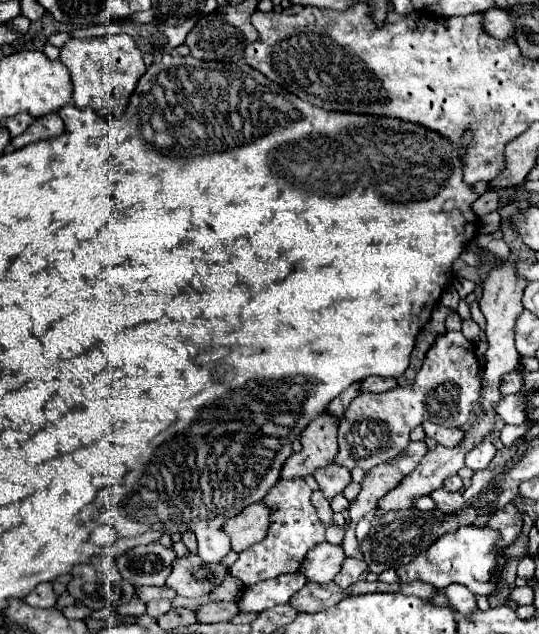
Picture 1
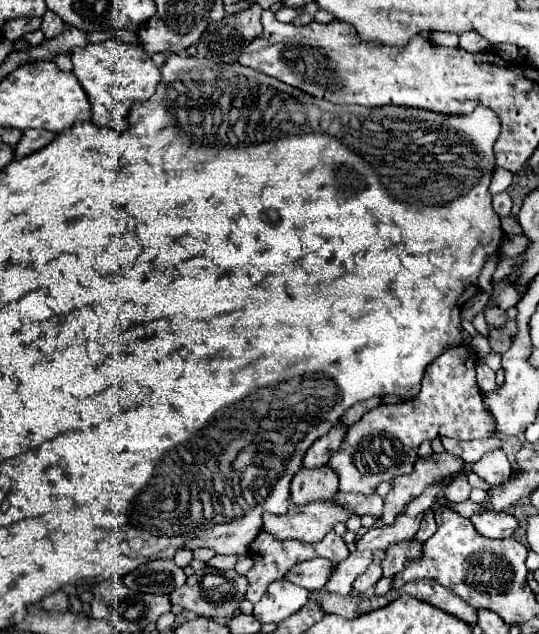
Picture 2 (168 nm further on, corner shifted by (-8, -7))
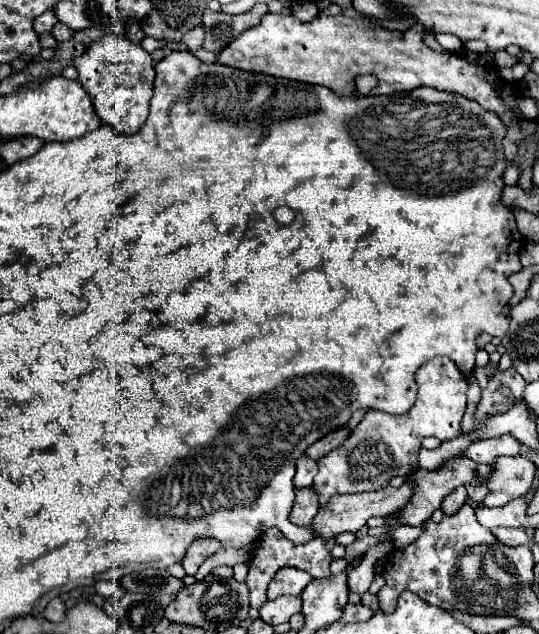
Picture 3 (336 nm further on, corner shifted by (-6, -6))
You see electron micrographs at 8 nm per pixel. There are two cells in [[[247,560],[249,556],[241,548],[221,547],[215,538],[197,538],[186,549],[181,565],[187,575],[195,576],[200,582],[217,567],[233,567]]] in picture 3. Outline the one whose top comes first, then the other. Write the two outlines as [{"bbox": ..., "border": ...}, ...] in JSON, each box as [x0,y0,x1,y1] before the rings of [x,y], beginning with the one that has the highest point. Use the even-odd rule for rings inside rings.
[{"bbox":[181,538,220,576],"border":[[[197,538],[186,549],[186,554],[184,554],[184,559],[182,559],[181,565],[184,567],[186,574],[195,576],[198,567],[220,548],[220,542],[215,538]]]},{"bbox":[195,547,249,582],"border":[[[221,547],[213,556],[207,558],[198,567],[195,579],[197,582],[204,581],[204,578],[217,569],[217,567],[233,567],[235,564],[240,564],[247,560],[249,560],[249,556],[245,550],[241,548]]]}]

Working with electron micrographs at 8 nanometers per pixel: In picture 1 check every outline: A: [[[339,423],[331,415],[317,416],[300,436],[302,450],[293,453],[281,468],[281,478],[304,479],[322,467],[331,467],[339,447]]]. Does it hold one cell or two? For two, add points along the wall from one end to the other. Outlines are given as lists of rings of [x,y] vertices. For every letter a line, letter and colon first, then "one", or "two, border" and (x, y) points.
A: one

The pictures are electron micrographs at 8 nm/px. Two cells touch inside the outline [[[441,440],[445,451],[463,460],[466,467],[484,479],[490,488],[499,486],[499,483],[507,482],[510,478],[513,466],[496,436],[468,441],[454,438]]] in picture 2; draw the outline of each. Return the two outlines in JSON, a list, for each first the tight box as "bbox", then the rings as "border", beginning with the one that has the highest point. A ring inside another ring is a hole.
[{"bbox":[441,436,501,468],"border":[[[496,436],[468,441],[454,438],[441,438],[441,440],[445,451],[459,457],[468,468],[472,463],[476,463],[476,460],[480,460],[484,454],[501,448],[501,441]]]},{"bbox":[469,448,513,488],"border":[[[498,448],[484,454],[480,460],[476,460],[476,463],[472,463],[469,469],[484,479],[491,488],[499,486],[499,483],[507,482],[513,471],[512,467],[502,448]]]}]

